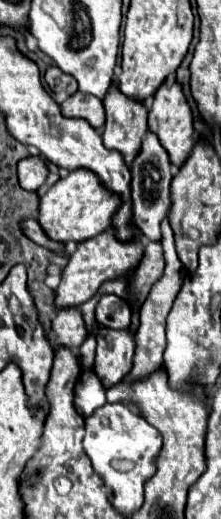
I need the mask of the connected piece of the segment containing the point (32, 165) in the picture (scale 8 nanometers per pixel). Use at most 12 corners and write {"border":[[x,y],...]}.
{"border":[[43,159],[19,161],[23,189],[37,191],[49,175]]}

